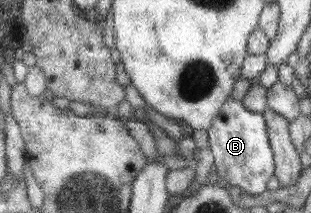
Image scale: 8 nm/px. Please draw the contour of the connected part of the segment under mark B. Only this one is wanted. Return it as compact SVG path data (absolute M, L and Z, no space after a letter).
M229 97L212 121L208 133L210 149L214 155L213 172L226 187L238 187L248 195L264 193L266 183L275 172L273 152L269 143L267 125L261 114L249 110L240 100Z

